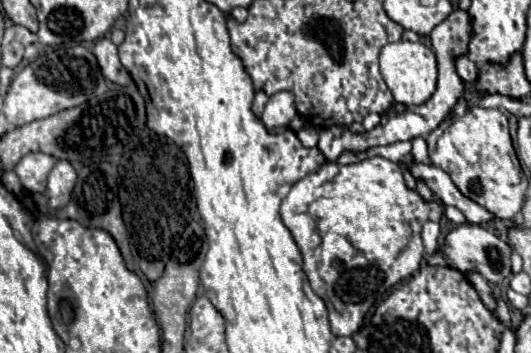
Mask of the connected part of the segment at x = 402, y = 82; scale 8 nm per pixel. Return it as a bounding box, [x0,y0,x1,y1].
[380,40,438,104]

